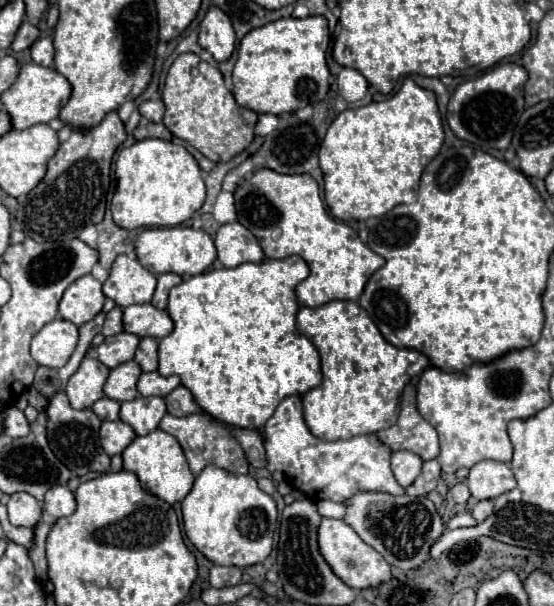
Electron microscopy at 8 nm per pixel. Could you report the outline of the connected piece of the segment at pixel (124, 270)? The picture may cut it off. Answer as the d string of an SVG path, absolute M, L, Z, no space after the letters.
M118 256L112 264L110 276L104 282L106 298L112 298L118 306L150 302L156 288L156 276L140 266L130 256Z

